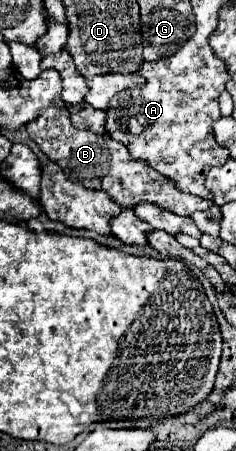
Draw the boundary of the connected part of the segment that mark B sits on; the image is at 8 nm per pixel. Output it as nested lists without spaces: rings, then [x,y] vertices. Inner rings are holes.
[[[51,106],[47,110],[41,110],[39,116],[25,128],[29,136],[39,144],[39,148],[47,154],[47,158],[59,162],[69,180],[79,182],[85,188],[103,190],[125,208],[133,208],[139,202],[153,202],[175,214],[193,214],[197,210],[209,210],[209,206],[213,204],[211,200],[177,192],[175,184],[169,184],[169,180],[161,178],[159,172],[153,172],[143,160],[133,160],[129,156],[129,150],[109,136],[99,136],[89,130],[73,128],[67,108]]]

